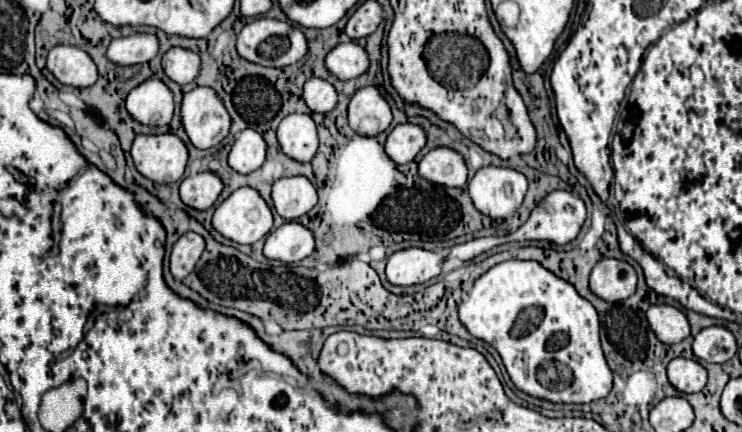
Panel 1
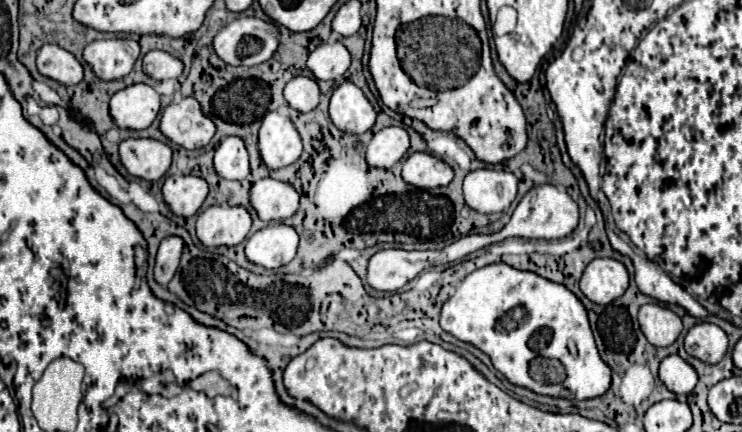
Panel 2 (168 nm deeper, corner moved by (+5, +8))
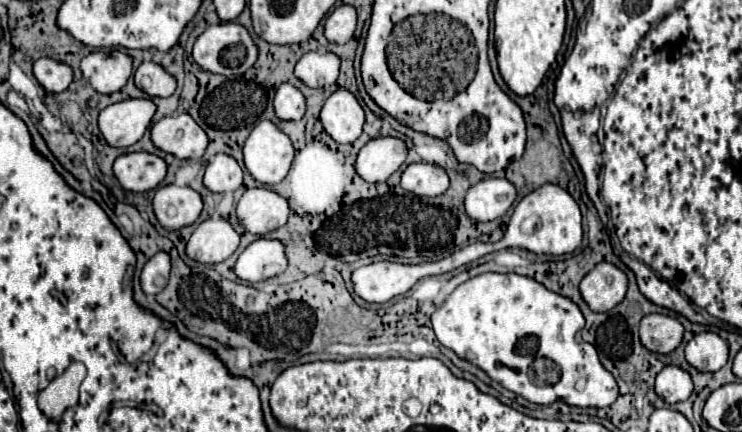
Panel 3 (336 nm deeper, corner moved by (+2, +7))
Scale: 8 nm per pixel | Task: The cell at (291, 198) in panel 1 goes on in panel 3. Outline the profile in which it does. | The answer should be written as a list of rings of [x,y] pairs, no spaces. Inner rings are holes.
[[[253,187],[243,193],[237,203],[239,223],[259,237],[269,235],[285,225],[289,217],[289,203],[267,187]]]

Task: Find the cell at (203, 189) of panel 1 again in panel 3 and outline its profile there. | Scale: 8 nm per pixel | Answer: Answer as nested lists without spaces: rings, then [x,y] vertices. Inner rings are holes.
[[[165,185],[155,191],[153,211],[159,225],[167,231],[179,231],[193,225],[201,213],[201,195],[191,187]]]

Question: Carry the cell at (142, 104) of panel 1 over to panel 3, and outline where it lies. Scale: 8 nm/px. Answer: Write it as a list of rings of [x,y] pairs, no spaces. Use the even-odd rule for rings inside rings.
[[[127,99],[105,107],[99,113],[99,131],[111,147],[137,143],[151,123],[155,103],[149,99]]]

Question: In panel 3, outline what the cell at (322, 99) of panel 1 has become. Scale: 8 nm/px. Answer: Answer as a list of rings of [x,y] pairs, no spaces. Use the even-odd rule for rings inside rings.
[[[289,83],[279,85],[275,99],[273,99],[275,117],[281,121],[297,121],[305,115],[305,97],[299,89]]]

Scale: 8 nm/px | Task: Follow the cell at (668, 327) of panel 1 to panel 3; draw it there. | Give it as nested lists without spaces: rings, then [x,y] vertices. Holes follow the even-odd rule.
[[[645,315],[639,325],[639,337],[649,351],[667,355],[683,341],[683,325],[669,315]]]

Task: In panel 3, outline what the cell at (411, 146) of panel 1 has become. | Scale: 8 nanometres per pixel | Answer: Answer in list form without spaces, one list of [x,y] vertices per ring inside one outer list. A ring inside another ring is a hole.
[[[377,137],[357,153],[355,169],[363,181],[383,183],[403,165],[405,157],[407,147],[401,139]]]

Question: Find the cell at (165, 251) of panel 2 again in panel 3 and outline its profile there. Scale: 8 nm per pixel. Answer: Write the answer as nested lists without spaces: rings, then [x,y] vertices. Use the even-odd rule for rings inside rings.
[[[159,251],[157,255],[153,255],[141,271],[141,289],[143,289],[143,293],[145,295],[157,295],[167,285],[169,269],[171,269],[171,261],[169,261],[167,253]]]

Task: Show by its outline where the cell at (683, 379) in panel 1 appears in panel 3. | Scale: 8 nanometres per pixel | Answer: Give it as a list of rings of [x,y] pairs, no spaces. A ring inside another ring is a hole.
[[[667,365],[659,371],[659,375],[655,379],[655,393],[665,403],[687,401],[689,395],[693,393],[693,381],[687,371]]]

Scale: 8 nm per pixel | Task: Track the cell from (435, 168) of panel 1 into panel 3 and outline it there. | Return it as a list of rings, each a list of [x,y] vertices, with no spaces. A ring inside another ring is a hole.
[[[413,163],[403,171],[401,185],[419,197],[437,197],[447,191],[449,177],[439,165]]]

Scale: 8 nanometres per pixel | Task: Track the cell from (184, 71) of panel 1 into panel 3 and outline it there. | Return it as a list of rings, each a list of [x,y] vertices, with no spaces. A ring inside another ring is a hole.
[[[143,61],[133,75],[133,81],[149,97],[169,97],[175,93],[175,77],[153,61]]]

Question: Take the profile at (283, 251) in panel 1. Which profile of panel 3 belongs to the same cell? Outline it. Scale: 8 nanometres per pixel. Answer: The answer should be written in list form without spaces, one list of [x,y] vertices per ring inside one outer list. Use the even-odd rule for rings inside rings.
[[[277,239],[253,241],[237,259],[235,275],[245,283],[259,283],[281,275],[287,269],[285,247]]]

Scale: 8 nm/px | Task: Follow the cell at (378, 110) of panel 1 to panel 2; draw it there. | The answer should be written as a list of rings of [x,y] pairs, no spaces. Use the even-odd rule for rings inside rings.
[[[346,82],[332,94],[330,118],[342,132],[364,134],[374,126],[376,110],[354,82]]]

